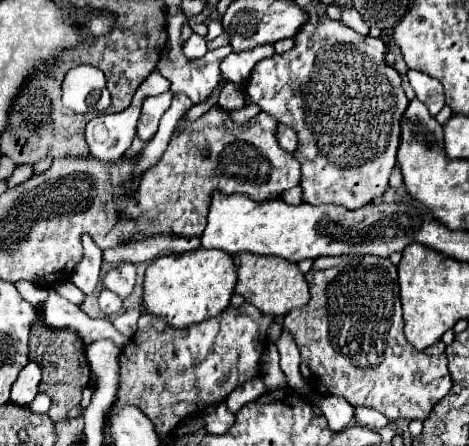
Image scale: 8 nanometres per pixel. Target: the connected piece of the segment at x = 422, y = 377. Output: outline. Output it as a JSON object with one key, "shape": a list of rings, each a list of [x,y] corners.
{"shape":[[[376,255],[318,257],[306,273],[306,281],[312,297],[306,307],[292,309],[286,315],[284,327],[292,333],[300,349],[302,375],[310,389],[326,395],[342,395],[352,407],[376,409],[388,415],[390,421],[424,421],[432,405],[452,389],[452,379],[446,367],[446,345],[444,341],[436,341],[432,347],[418,351],[406,341],[396,265],[392,265],[390,259]]]}

